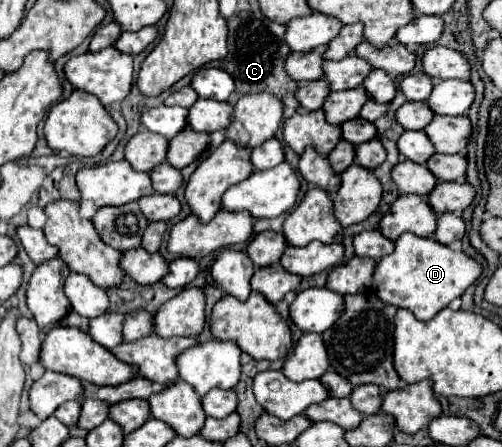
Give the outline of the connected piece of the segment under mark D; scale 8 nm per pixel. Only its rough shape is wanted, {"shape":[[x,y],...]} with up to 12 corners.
{"shape":[[404,233],[376,263],[384,303],[430,321],[480,263]]}

